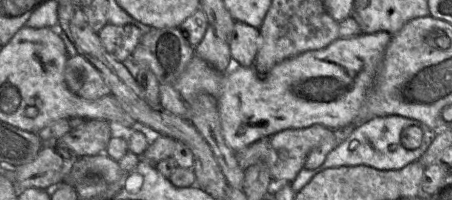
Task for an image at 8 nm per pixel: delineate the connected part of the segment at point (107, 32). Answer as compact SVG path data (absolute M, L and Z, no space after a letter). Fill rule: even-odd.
M105 25L98 37L109 55L119 62L128 60L142 36L141 31L133 25Z

